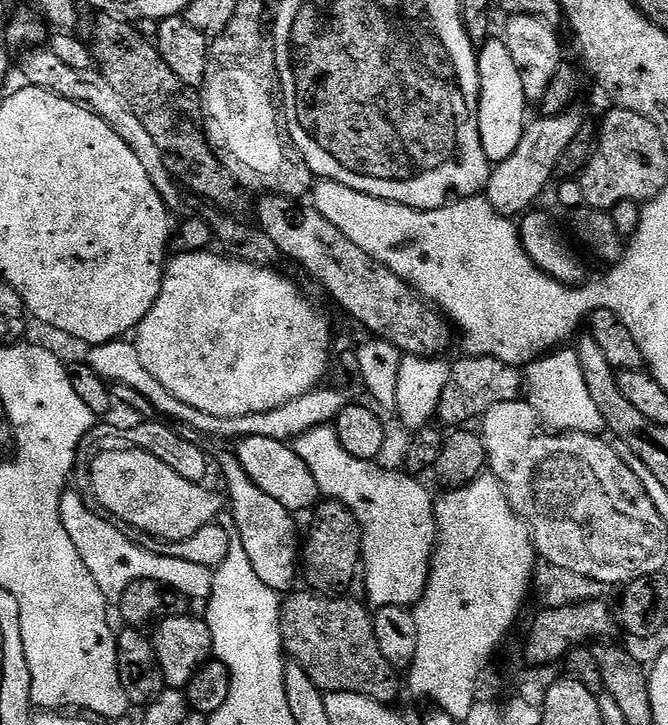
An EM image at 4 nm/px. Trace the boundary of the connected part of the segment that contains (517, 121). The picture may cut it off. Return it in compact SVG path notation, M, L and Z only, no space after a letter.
M489 39L488 43L479 49L478 74L480 75L478 126L482 138L482 150L489 165L495 166L510 158L514 150L518 150L518 142L522 142L522 134L526 127L524 111L530 108L530 102L524 97L520 68L514 62L503 39Z

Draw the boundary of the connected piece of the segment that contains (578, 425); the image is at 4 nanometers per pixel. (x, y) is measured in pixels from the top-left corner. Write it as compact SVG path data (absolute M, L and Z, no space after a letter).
M556 350L532 361L524 372L524 383L526 399L540 415L541 425L557 433L581 432L600 436L605 431L602 413L598 411L598 405L594 403L594 398L586 387L586 377L582 375L582 362L578 362L575 350Z

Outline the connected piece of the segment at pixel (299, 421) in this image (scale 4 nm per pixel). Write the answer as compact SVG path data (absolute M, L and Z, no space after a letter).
M127 339L111 340L109 344L93 344L87 352L86 363L94 370L94 374L101 376L109 385L121 384L122 387L137 392L146 403L153 404L164 415L161 417L172 422L181 420L182 423L189 424L194 431L201 432L204 436L236 436L235 438L261 436L292 442L312 428L331 425L336 415L350 402L349 397L344 397L342 393L331 392L330 389L321 387L269 412L251 412L249 416L240 416L237 420L231 420L225 416L215 416L206 414L202 410L194 410L194 406L174 398L174 394L170 394L170 390L166 390L166 386L162 386L162 382L158 382L158 378L154 378L154 374L150 374L146 366L142 366L142 358L138 354L135 343Z

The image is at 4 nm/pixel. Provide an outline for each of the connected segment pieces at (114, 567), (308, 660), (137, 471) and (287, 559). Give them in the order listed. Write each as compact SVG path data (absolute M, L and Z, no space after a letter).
M65 490L60 499L62 526L66 526L66 534L70 534L70 542L74 542L78 554L82 554L82 562L86 562L86 570L94 574L94 582L98 582L98 590L102 590L108 601L120 601L126 589L139 580L163 584L171 591L187 596L192 602L207 601L212 593L213 569L198 566L198 562L182 562L182 558L166 558L161 556L159 551L152 549L151 552L150 549L135 544L126 533L119 532L120 528L111 519L105 518L95 507L88 508L87 502L78 493L72 491Z
M311 590L298 591L293 591L280 606L280 629L285 653L295 664L302 666L306 674L310 674L310 682L314 682L314 686L318 686L320 692L362 694L366 698L378 701L379 704L391 705L400 688L402 692L402 680L401 677L400 680L396 677L399 676L397 669L392 668L390 662L386 662L386 658L382 655L378 638L374 638L373 613L356 600L322 596Z
M99 429L88 432L80 443L77 452L75 477L86 479L90 474L90 486L98 500L97 505L119 523L126 523L163 543L176 543L193 537L200 529L209 527L226 508L225 497L219 491L206 489L201 483L194 484L181 475L175 474L161 459L140 448L129 447L126 450L110 450L98 455L90 464L90 446L97 444Z
M222 450L214 456L220 470L228 508L232 520L238 526L250 564L266 586L281 594L289 593L298 580L298 561L300 558L300 537L296 528L297 520L282 504L258 488L246 474L235 451Z

